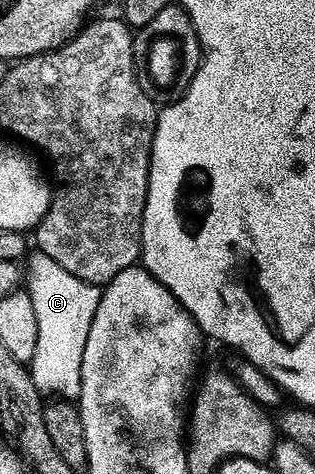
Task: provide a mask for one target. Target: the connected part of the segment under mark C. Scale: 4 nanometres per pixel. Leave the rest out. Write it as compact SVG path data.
M30 252L28 261L27 292L39 323L39 339L31 362L35 387L42 395L53 393L49 395L57 399L76 398L81 391L83 343L87 343L87 331L91 331L91 319L95 319L101 289L83 279L75 279L71 271L63 271L63 267L46 253Z

